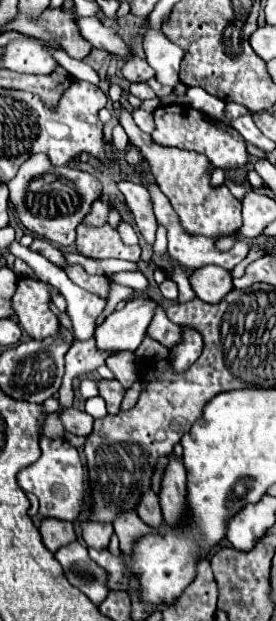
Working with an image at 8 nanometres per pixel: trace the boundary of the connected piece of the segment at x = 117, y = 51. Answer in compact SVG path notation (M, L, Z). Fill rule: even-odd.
M87 17L87 19L77 19L77 25L79 25L79 31L81 35L97 49L103 49L111 55L117 55L117 57L131 57L133 55L133 47L127 45L123 41L123 37L111 29L111 27L105 27L97 17Z

